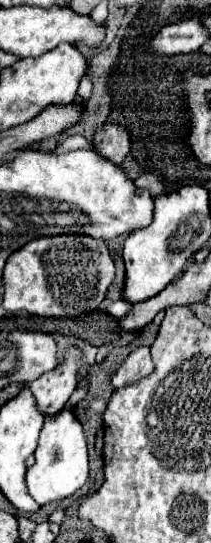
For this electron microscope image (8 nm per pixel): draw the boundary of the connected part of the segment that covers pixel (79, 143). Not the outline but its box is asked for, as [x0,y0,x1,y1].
[52,135,92,154]

